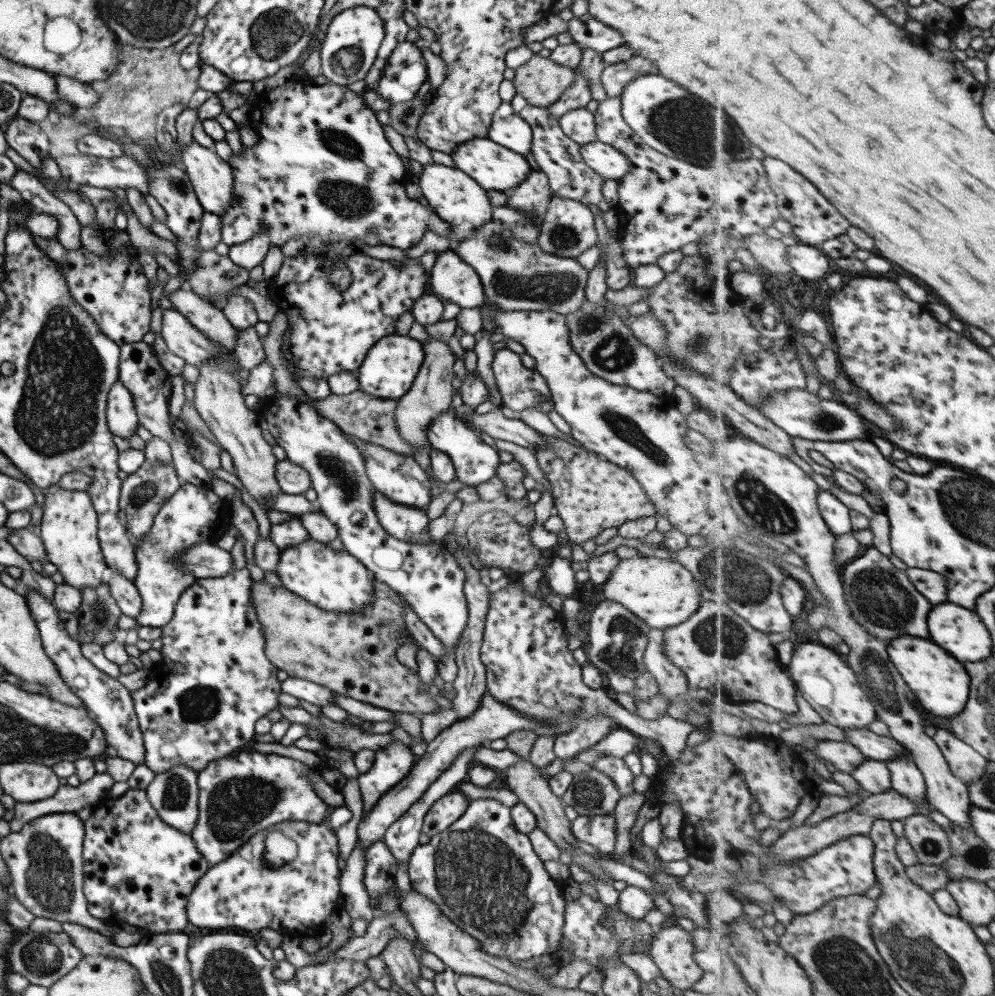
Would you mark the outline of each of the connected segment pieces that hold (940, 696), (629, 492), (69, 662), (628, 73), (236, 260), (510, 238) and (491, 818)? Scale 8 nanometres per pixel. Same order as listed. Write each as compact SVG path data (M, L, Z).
M900 636L892 640L890 652L900 672L904 672L909 687L928 711L947 718L964 713L971 699L972 678L966 666L946 648L920 636Z
M540 433L546 448L534 450L537 463L552 488L553 506L563 520L568 541L583 544L594 539L606 528L619 527L625 522L657 515L654 501L630 471L611 463L592 451L577 447L565 440Z
M25 589L25 598L34 621L36 622L41 642L46 655L56 664L56 669L63 682L78 696L93 714L96 723L105 733L105 741L112 746L119 758L130 760L135 766L145 760L140 722L134 712L134 700L119 680L101 672L92 662L84 658L81 644L71 638L64 622L60 620L57 609L38 590Z
M634 55L626 61L611 65L605 64L600 75L600 84L606 89L608 97L621 98L624 87L632 79L646 75L646 73L658 74L658 66L648 58Z
M264 231L264 233L256 233L246 242L229 247L228 254L232 263L240 268L251 270L263 262L266 253L270 250L270 237Z
M490 219L480 229L476 229L470 237L454 244L452 249L478 274L486 300L500 304L503 311L543 311L550 309L565 315L568 312L580 310L580 306L587 300L585 292L589 271L582 268L578 260L546 253L537 242L526 243L524 240L514 239L514 231L510 227L506 227L502 221Z
M484 797L484 799L476 799L475 801L470 800L468 808L454 824L451 824L446 830L431 836L428 843L416 846L410 856L407 872L412 889L418 892L422 897L436 904L444 916L447 916L452 922L456 923L460 929L480 941L480 943L482 943L482 950L490 955L504 957L512 963L515 963L520 960L538 958L544 954L550 955L558 950L560 943L562 943L562 929L564 928L564 911L566 904L562 898L562 890L557 886L557 882L548 875L548 872L544 868L544 861L540 859L536 851L534 851L529 836L521 833L514 826L511 817L511 807L502 804L502 802L498 800L492 799L492 797Z

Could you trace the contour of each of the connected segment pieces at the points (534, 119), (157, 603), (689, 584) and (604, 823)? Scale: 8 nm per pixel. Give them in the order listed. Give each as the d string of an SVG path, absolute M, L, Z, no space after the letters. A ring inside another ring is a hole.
M518 93L514 95L511 106L516 114L519 114L530 124L533 137L530 154L538 164L539 171L544 172L549 179L553 195L562 199L574 200L586 206L589 204L598 205L602 200L605 200L602 195L602 184L605 183L605 179L584 162L581 145L573 142L564 134L559 120L552 117L550 109L532 105Z
M183 483L180 488L162 505L162 508L156 514L154 522L148 532L150 540L144 542L138 550L135 551L136 562L138 562L138 571L134 577L134 584L142 600L141 614L136 616L138 627L162 628L173 618L176 603L180 595L194 584L196 578L192 576L192 572L188 572L182 564L182 551L186 547L200 541L216 541L230 526L230 510L229 504L220 496L216 496L211 486L194 486L192 484Z
M637 555L620 559L616 570L603 582L603 592L606 599L624 604L624 608L642 618L650 629L659 629L663 632L688 620L700 606L698 602L700 592L692 574L682 564L664 558Z
M615 815L580 816L571 821L576 839L592 844L599 856L612 857L616 848Z

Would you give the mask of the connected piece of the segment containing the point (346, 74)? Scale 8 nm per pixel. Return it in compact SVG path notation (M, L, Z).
M355 6L340 11L332 18L326 32L320 49L323 75L321 81L349 85L357 80L365 80L365 76L378 56L382 39L386 35L384 22L378 16L378 11L367 6Z

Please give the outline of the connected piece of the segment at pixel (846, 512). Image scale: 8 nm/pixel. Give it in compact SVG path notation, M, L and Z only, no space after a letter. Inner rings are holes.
M822 490L819 503L824 518L826 518L832 531L836 533L836 536L840 537L843 534L854 532L852 516L850 516L852 509L845 502L842 502L838 496L835 496L830 491Z

